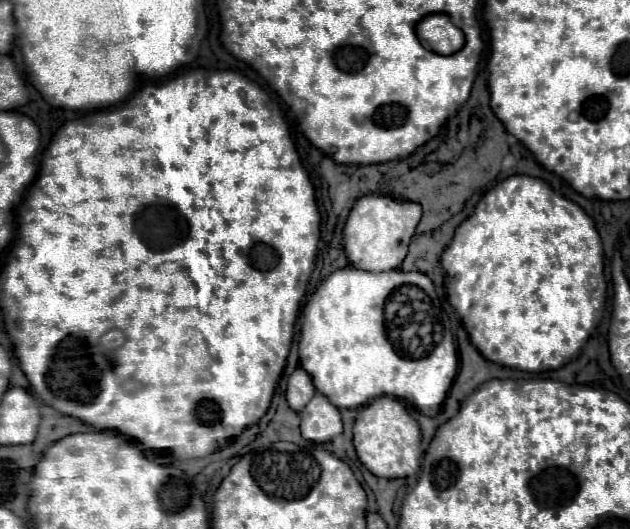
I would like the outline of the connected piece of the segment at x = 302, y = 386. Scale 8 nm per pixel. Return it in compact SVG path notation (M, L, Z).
M298 366L292 376L288 378L288 388L286 388L286 400L288 400L288 406L294 410L294 412L300 412L308 402L310 398L314 396L314 384L310 380L310 376Z

